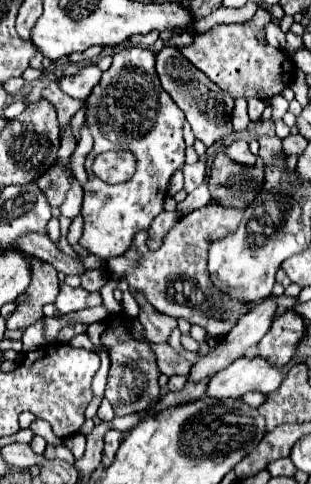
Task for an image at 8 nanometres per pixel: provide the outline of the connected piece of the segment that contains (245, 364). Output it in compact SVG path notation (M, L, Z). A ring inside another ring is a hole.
M241 357L229 369L223 369L215 377L209 379L205 395L211 397L211 399L237 399L237 397L241 397L241 395L245 395L249 391L271 393L271 391L275 391L281 385L285 375L287 375L285 367L271 365L267 359L261 359L261 357Z

